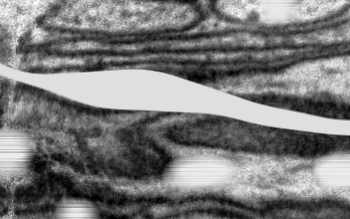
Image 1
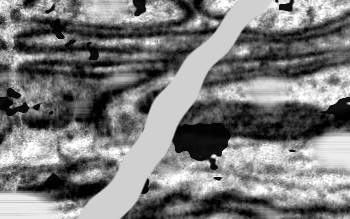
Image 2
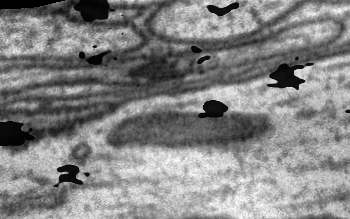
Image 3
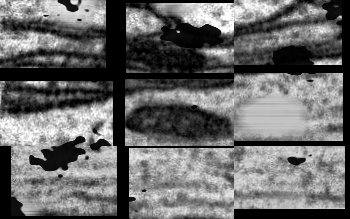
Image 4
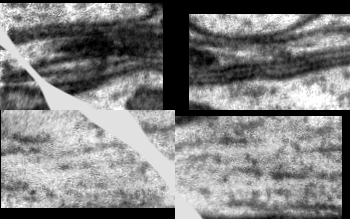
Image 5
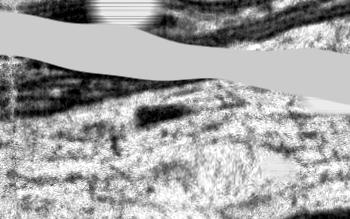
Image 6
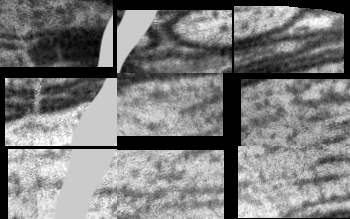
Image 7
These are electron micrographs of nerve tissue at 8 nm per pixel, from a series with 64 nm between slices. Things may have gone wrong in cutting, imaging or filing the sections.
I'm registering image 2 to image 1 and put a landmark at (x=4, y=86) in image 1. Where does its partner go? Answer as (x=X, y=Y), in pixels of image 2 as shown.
(x=5, y=68)

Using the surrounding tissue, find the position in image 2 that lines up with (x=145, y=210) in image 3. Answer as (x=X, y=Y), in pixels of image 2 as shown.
(x=183, y=195)

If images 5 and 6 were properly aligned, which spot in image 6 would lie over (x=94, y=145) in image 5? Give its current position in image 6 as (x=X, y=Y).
(x=105, y=158)

